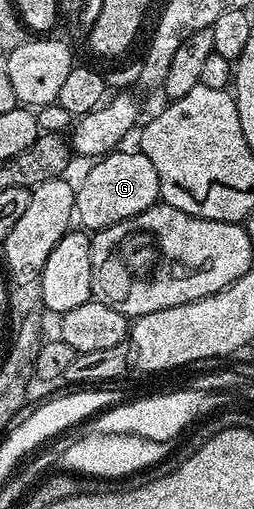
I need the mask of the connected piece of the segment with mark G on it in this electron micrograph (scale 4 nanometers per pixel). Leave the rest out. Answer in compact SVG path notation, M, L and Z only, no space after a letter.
M115 151L107 153L105 157L99 157L94 165L82 177L82 182L77 182L74 195L74 215L77 224L86 231L97 231L104 227L112 227L112 223L120 223L124 219L132 219L140 215L140 211L148 211L148 207L159 204L160 179L156 179L156 167L140 151L134 153L122 153Z

